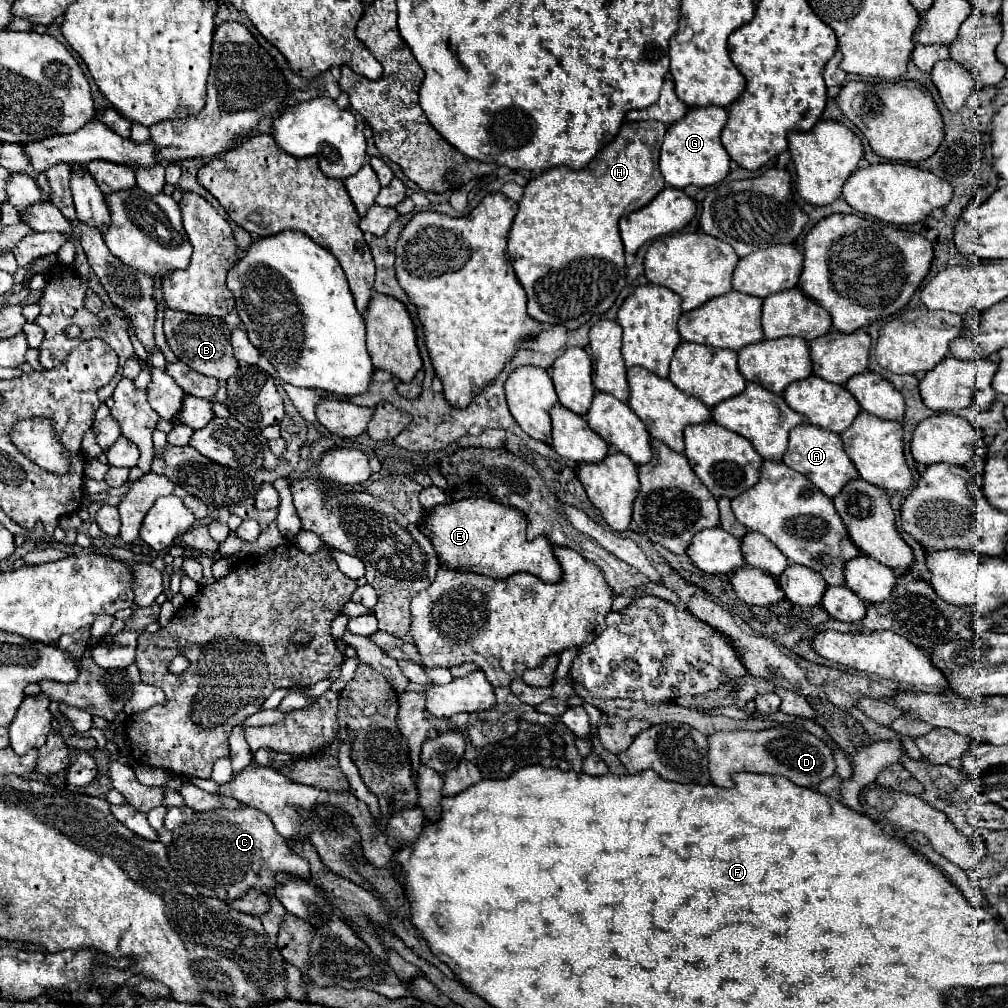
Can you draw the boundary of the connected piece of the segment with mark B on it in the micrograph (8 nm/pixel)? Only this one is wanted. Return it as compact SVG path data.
M166 308L164 310L164 332L168 338L170 350L186 362L192 370L212 376L216 380L228 380L230 376L236 374L238 362L232 356L232 346L230 346L230 328L222 318L214 316L196 316L196 314L186 314L186 312L176 312Z

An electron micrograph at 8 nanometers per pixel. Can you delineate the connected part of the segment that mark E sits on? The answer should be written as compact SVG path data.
M466 498L466 500L434 506L426 514L424 526L430 532L428 538L438 554L440 564L450 570L476 572L476 574L484 574L490 578L508 578L518 572L528 572L528 574L538 576L544 582L558 582L562 578L560 564L556 562L556 556L552 554L552 544L544 536L528 540L526 538L526 516L516 508L508 508L508 506L502 506L498 502L484 500L484 498Z

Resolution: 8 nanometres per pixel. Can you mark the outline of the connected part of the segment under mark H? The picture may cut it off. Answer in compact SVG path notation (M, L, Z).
M624 122L614 142L602 148L586 168L570 170L568 166L556 166L524 186L524 196L518 202L518 214L508 234L508 254L516 278L526 290L528 314L534 320L576 330L614 304L626 284L624 246L618 232L618 220L628 212L644 208L664 190L666 182L658 168L658 152L664 134L666 124L662 122Z

